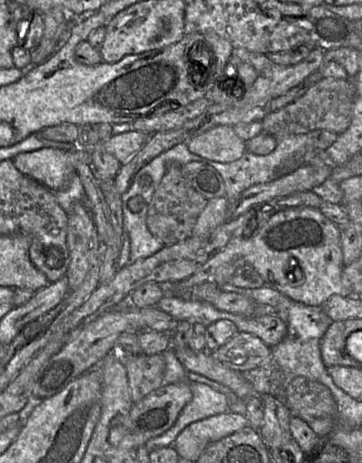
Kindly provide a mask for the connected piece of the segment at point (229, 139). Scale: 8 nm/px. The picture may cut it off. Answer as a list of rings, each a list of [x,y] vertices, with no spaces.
[[[219,125],[197,132],[189,137],[186,142],[191,153],[220,163],[236,161],[246,152],[246,142],[237,136],[232,126]]]

